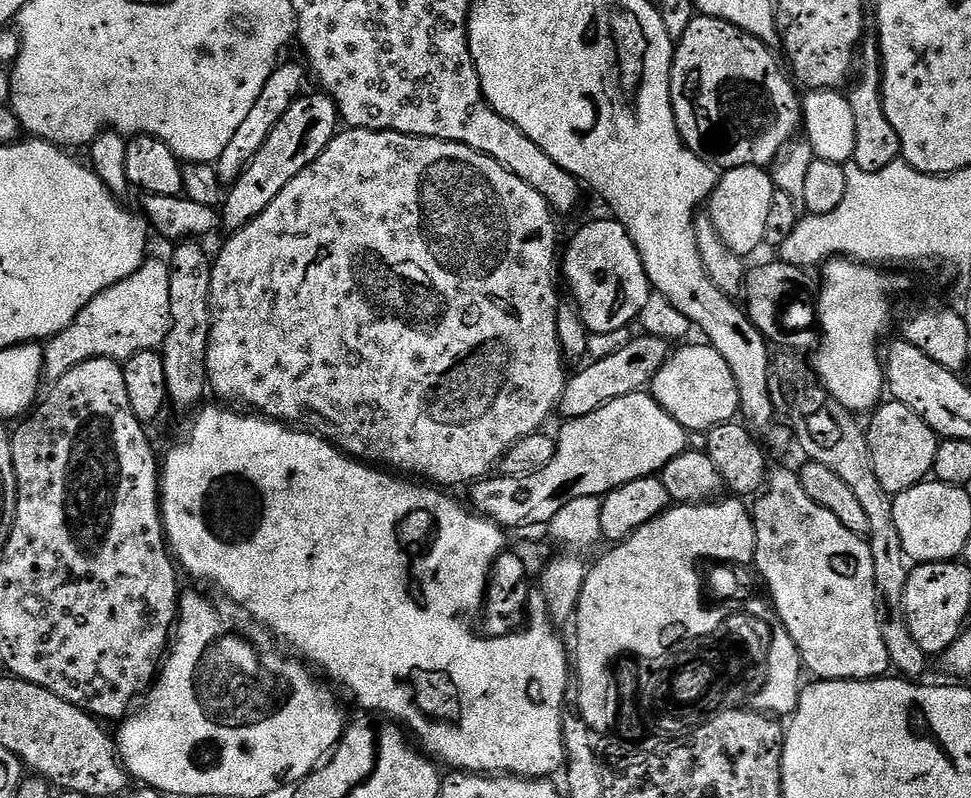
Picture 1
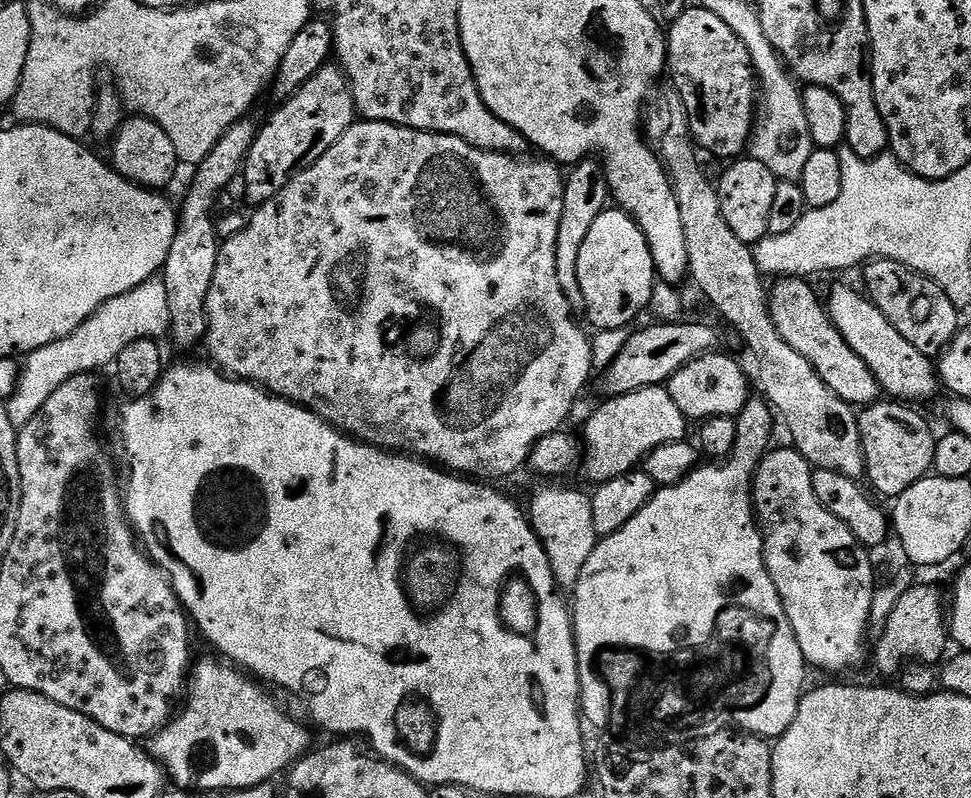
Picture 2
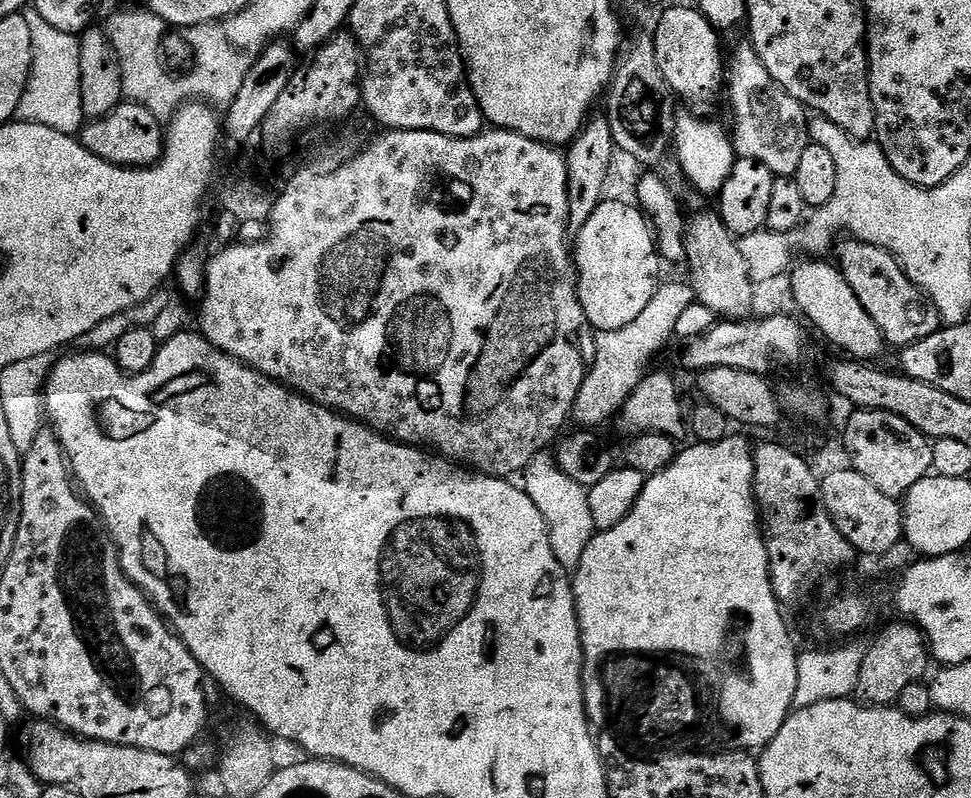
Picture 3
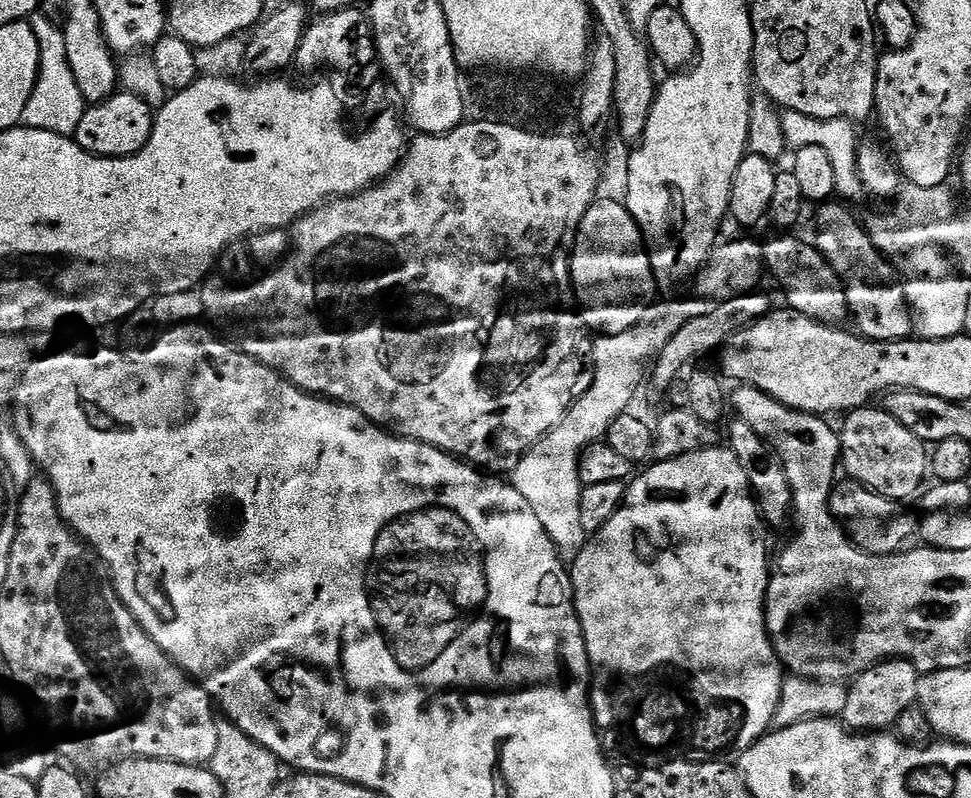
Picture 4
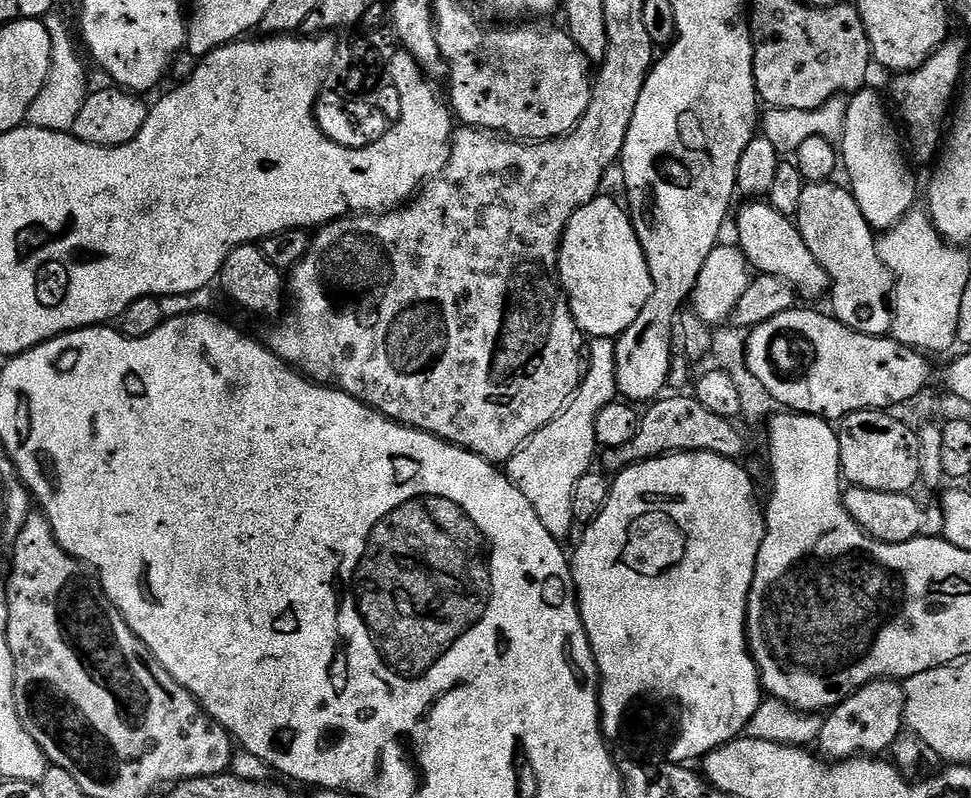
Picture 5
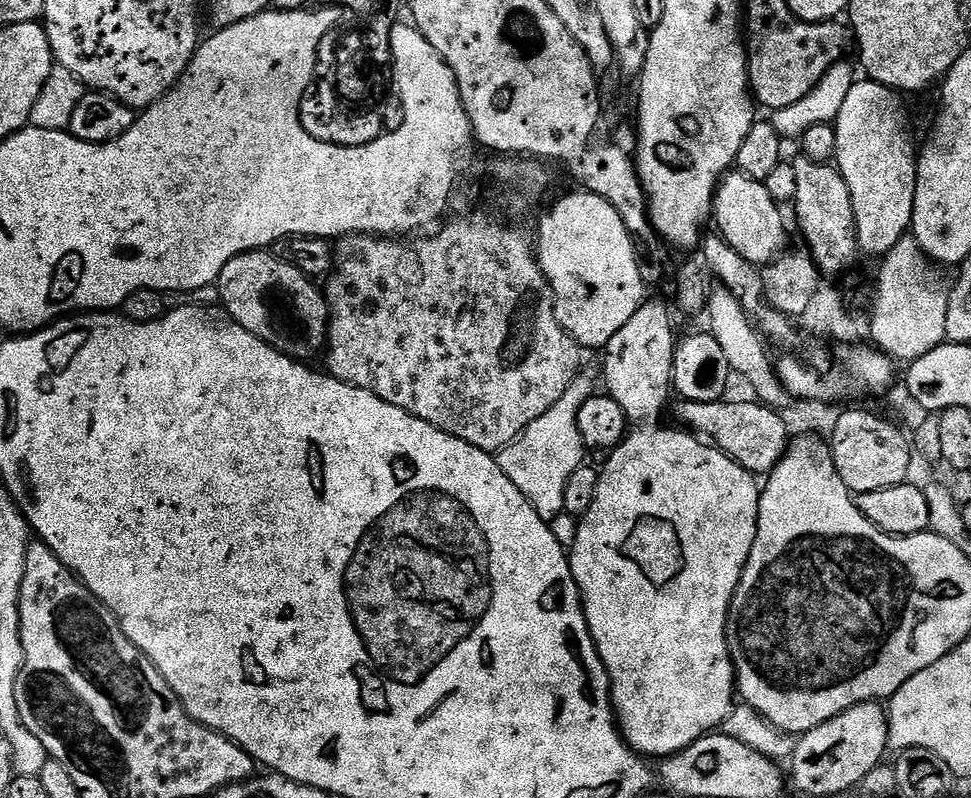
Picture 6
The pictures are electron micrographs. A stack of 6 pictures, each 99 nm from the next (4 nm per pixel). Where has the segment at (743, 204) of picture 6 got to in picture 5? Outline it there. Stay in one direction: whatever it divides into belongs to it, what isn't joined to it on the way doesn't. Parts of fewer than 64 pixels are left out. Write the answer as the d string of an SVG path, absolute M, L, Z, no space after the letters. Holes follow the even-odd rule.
M748 202L738 212L735 213L736 236L740 239L738 247L757 273L777 276L779 280L792 285L801 297L820 296L823 292L825 295L829 291L826 270L822 270L814 254L810 254L810 246L802 242L802 234L789 217L780 214L768 202Z

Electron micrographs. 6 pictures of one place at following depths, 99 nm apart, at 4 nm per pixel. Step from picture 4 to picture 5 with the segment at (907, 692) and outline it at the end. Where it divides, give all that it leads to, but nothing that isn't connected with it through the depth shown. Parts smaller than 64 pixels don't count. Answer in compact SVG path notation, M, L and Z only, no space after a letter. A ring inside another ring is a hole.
M891 678L870 682L846 698L824 716L822 734L818 741L819 755L825 761L850 760L857 756L879 757L887 753L900 732L905 731L903 683Z

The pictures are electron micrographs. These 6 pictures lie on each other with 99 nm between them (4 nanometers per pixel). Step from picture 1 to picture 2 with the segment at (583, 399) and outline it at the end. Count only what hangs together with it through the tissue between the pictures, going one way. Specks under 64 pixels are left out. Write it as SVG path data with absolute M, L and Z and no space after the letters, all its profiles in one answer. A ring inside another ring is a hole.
M652 322L641 332L633 331L626 346L614 358L609 368L603 369L604 396L611 398L622 394L634 394L634 390L667 385L668 379L682 366L700 356L707 356L721 347L720 336L708 324L684 324L685 322Z

